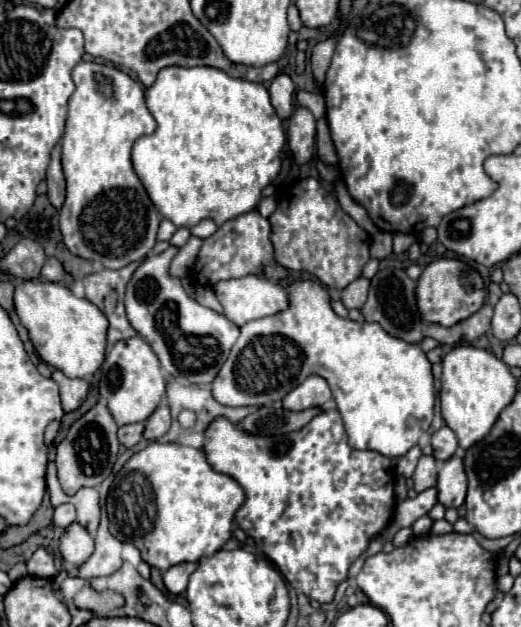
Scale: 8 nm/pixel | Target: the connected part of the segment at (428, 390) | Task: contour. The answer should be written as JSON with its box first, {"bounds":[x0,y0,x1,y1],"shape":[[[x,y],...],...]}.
{"bounds":[210,282,434,458],"shape":[[[296,282],[288,288],[288,294],[290,294],[290,308],[286,312],[280,312],[278,316],[268,316],[268,318],[262,318],[262,320],[254,320],[254,322],[248,322],[240,328],[240,336],[236,340],[236,344],[232,346],[226,362],[222,364],[220,372],[216,374],[216,378],[212,380],[210,384],[210,390],[212,390],[212,396],[216,402],[224,404],[224,406],[270,406],[274,404],[276,400],[282,400],[290,390],[294,390],[296,386],[300,386],[308,376],[322,376],[328,386],[332,388],[332,394],[334,394],[334,400],[336,400],[336,406],[342,414],[342,420],[344,420],[344,426],[346,426],[346,434],[348,434],[348,440],[350,440],[350,446],[352,448],[358,448],[358,450],[374,450],[386,458],[400,458],[404,456],[412,446],[418,444],[420,436],[430,428],[432,424],[432,416],[434,416],[434,378],[432,378],[432,364],[428,362],[426,354],[422,352],[420,346],[414,346],[414,344],[406,344],[404,340],[398,340],[390,334],[386,334],[382,330],[380,324],[368,324],[368,322],[352,322],[348,318],[340,318],[332,312],[330,308],[330,296],[328,292],[314,284],[314,282]]]}

